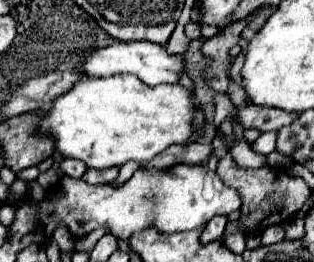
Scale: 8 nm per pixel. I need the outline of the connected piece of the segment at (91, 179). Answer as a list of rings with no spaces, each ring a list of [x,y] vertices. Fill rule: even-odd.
[[[113,166],[113,168],[107,168],[107,170],[85,170],[85,174],[81,176],[81,180],[85,180],[87,184],[109,184],[117,178],[119,174],[119,168]]]

